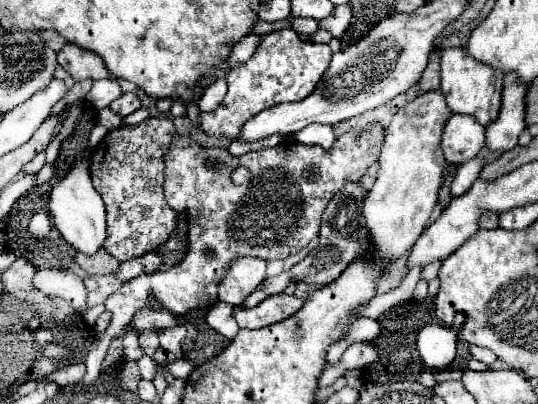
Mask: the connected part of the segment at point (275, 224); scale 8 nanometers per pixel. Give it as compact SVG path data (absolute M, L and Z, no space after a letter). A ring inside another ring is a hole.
M380 125L364 131L360 137L342 135L336 139L330 151L318 145L302 145L302 143L280 143L272 149L262 149L254 153L246 153L242 157L232 157L226 149L204 149L198 143L182 137L174 137L170 151L166 155L166 179L164 179L164 195L168 205L176 213L184 213L188 219L188 253L180 265L170 271L156 271L150 275L142 275L134 281L124 283L108 297L108 311L112 311L112 321L104 333L96 335L96 343L92 344L84 361L86 375L82 377L82 385L90 385L98 379L100 367L106 357L110 339L122 333L122 327L132 323L134 313L146 309L150 305L150 297L156 299L162 307L170 309L174 315L186 315L192 309L210 309L218 301L218 285L226 277L230 265L238 257L258 257L258 259L286 259L304 249L320 231L320 215L324 213L328 201L334 193L338 193L346 181L358 181L366 169L378 159L378 153L384 145L384 131ZM244 165L252 171L250 185L234 185L230 181L232 169Z

